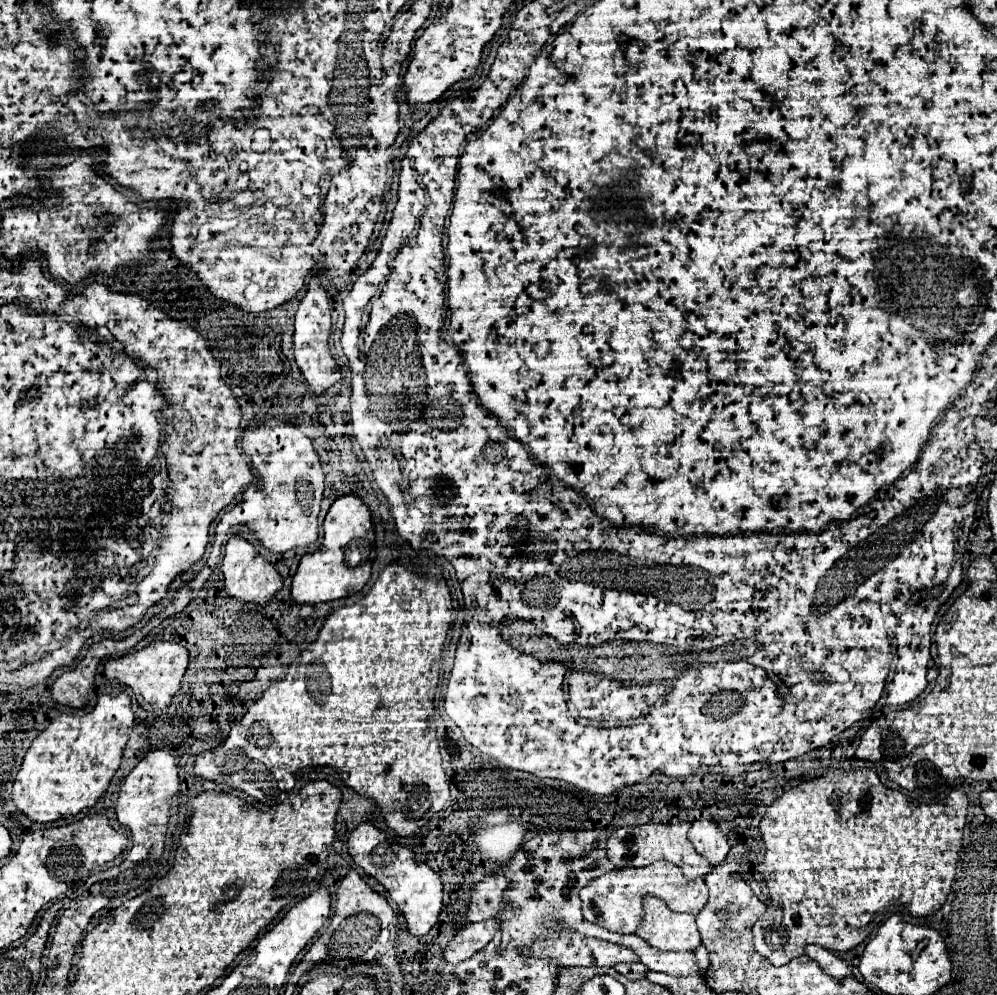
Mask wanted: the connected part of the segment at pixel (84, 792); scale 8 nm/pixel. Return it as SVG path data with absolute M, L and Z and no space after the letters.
M126 690L116 696L98 694L98 704L82 716L60 714L28 748L14 780L14 804L36 822L76 816L84 808L92 808L120 766L132 722L132 700Z

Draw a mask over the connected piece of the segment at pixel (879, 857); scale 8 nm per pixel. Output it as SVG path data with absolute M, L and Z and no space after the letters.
M858 768L858 770L840 770L840 772L828 772L820 778L814 780L806 780L790 790L786 790L780 798L774 800L774 804L770 804L770 808L766 810L764 818L760 820L760 838L764 842L764 860L758 864L758 868L762 872L770 872L766 876L766 886L770 892L770 904L766 914L754 924L754 948L760 956L768 958L774 966L782 966L786 962L790 962L796 956L802 956L804 946L806 944L818 944L822 948L830 948L836 952L846 952L854 946L858 946L860 942L866 940L868 932L864 930L864 926L868 924L868 914L876 914L882 912L884 908L892 906L906 906L910 910L912 916L928 916L932 912L936 912L948 892L950 892L950 884L954 880L954 868L958 862L958 852L960 852L960 840L962 840L962 830L966 824L966 810L968 810L968 798L964 794L962 788L954 788L952 794L946 798L946 802L938 802L938 804L914 804L910 802L902 792L886 788L880 782L880 776L876 770L872 768Z

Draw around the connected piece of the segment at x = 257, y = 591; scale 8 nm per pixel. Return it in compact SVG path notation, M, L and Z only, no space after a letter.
M234 534L226 544L222 572L224 572L224 584L226 584L228 594L236 600L242 600L242 602L252 602L252 604L262 606L276 594L276 590L282 588L282 576L276 570L276 566L272 562L268 562L266 558L262 558L256 552L254 544L244 540L240 534Z

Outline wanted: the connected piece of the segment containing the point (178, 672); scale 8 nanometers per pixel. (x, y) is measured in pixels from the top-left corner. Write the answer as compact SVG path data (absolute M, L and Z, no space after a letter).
M154 642L154 644L148 644L140 650L134 650L122 658L108 658L106 664L104 664L104 676L110 678L110 680L118 680L118 684L122 686L128 686L136 700L140 704L150 704L150 706L158 706L158 708L164 708L172 702L172 696L178 692L180 688L180 682L182 682L182 676L186 672L186 666L188 666L188 650L180 644L174 644L174 642Z

